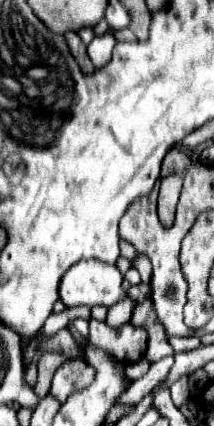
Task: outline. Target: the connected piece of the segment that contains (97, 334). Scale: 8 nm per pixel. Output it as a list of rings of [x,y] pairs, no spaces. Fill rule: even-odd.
[[[89,321],[89,343],[115,355],[121,363],[135,363],[145,355],[147,349],[147,331],[131,323],[111,329],[103,321]]]

